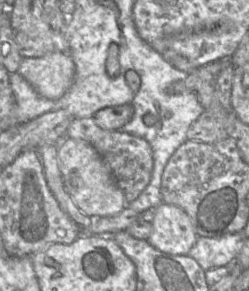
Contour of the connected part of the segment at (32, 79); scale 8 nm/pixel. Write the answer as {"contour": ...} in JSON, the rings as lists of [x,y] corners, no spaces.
{"contour":[[[52,52],[39,58],[22,58],[18,72],[41,96],[57,100],[71,87],[75,64],[68,54]]]}

